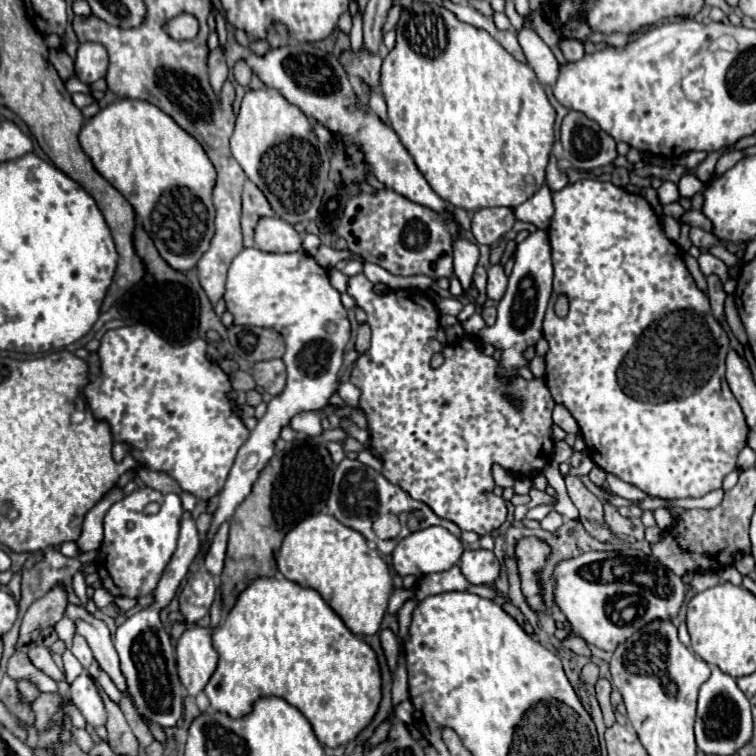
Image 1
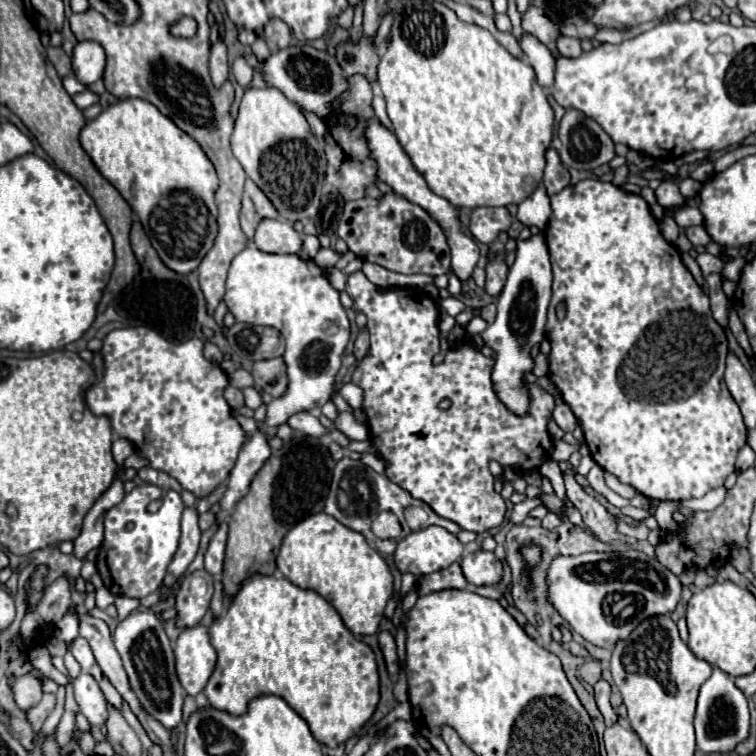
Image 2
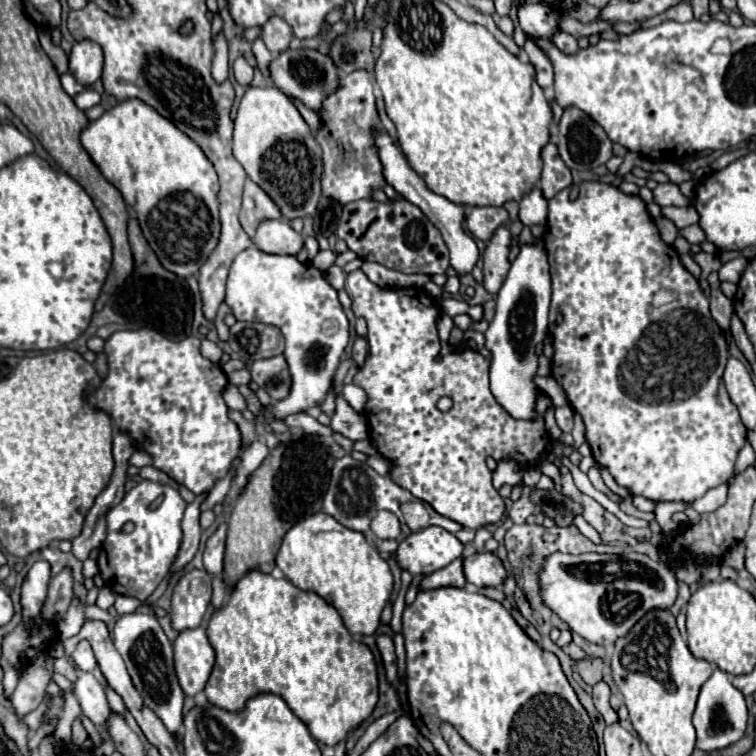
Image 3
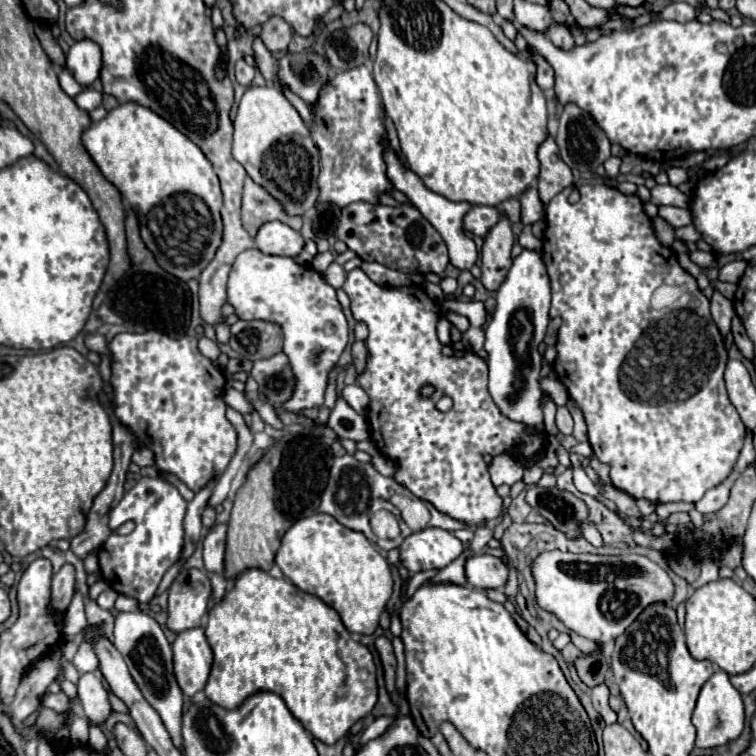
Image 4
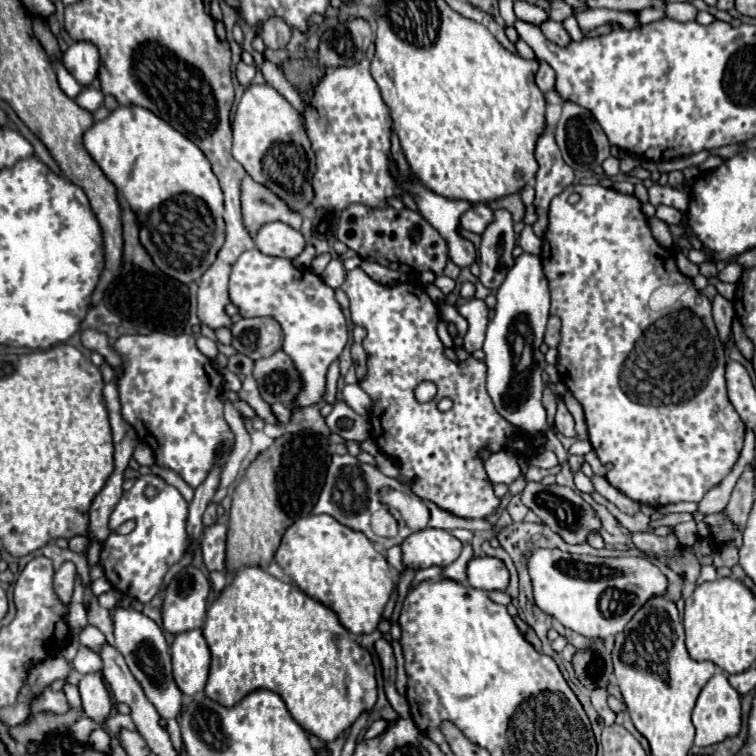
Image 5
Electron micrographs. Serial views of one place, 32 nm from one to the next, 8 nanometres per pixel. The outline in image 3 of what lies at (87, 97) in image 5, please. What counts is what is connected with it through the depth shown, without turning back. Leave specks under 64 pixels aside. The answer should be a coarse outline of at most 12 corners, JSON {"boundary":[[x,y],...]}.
{"boundary":[[92,88],[74,96],[80,110],[88,110],[100,102],[100,94]]}

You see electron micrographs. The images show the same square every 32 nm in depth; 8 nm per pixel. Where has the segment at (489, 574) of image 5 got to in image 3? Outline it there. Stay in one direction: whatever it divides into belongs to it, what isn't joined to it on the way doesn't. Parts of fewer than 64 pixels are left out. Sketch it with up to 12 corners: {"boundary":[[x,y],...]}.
{"boundary":[[496,554],[464,556],[464,576],[476,588],[502,586]]}

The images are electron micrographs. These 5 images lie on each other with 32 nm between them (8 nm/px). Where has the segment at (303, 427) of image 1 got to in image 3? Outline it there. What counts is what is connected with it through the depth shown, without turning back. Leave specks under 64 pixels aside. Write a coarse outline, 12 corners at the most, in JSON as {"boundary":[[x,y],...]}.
{"boundary":[[306,412],[284,420],[290,428],[302,428],[308,434],[330,436],[332,430],[322,426]]}

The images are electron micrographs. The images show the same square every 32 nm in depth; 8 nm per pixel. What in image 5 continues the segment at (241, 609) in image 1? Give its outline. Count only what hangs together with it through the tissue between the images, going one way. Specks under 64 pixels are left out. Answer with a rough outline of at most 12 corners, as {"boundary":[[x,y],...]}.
{"boundary":[[248,566],[210,604],[204,692],[282,696],[330,744],[376,704],[334,610]]}

